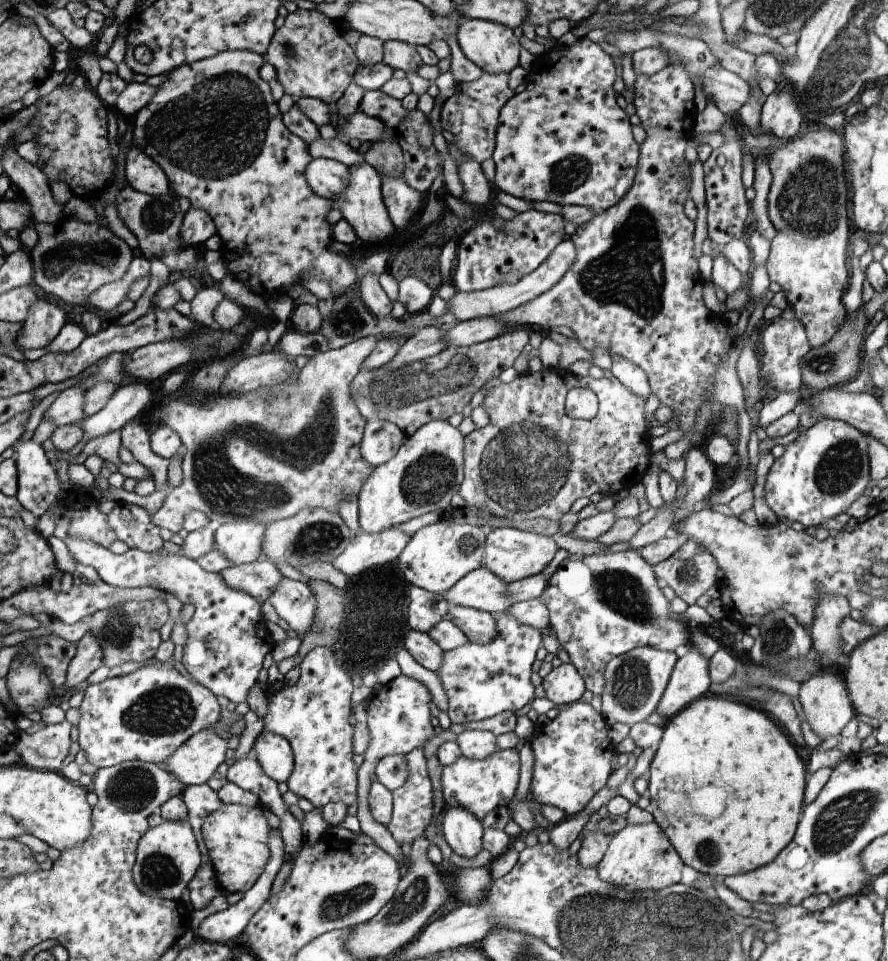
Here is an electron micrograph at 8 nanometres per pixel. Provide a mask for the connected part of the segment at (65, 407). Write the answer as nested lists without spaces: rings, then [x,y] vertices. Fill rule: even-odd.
[[[73,386],[61,392],[56,401],[44,412],[42,421],[51,422],[56,427],[79,423],[83,418],[84,390]]]

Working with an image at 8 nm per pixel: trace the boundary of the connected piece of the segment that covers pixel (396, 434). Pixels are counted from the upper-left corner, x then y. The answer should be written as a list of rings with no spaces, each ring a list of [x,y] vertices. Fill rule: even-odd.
[[[385,419],[368,420],[363,431],[363,441],[359,450],[363,460],[370,467],[387,464],[405,442],[404,432],[395,424]]]

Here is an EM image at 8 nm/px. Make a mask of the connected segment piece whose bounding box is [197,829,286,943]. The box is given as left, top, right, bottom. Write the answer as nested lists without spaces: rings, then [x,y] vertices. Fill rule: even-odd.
[[[279,829],[272,830],[272,838],[268,838],[268,846],[272,846],[272,862],[268,860],[254,886],[244,894],[244,898],[237,904],[229,906],[226,910],[216,912],[204,919],[197,931],[198,938],[212,943],[228,943],[237,940],[238,936],[240,936],[244,928],[248,925],[249,920],[252,919],[252,916],[264,905],[264,902],[266,902],[271,894],[272,884],[284,863],[286,854],[284,841],[282,840]]]

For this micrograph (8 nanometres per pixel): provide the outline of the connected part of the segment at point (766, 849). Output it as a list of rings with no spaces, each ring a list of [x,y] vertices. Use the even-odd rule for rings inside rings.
[[[708,696],[700,698],[670,719],[669,724],[663,730],[660,747],[649,770],[650,780],[647,791],[647,796],[651,801],[649,811],[654,816],[655,822],[666,832],[669,842],[680,856],[682,863],[696,871],[716,878],[752,873],[754,870],[770,865],[795,839],[794,830],[796,830],[796,826],[799,826],[798,820],[801,820],[802,808],[805,808],[804,786],[807,786],[806,778],[808,776],[794,744],[766,716],[766,712],[760,712],[760,710],[754,710],[754,708],[748,708],[744,704],[724,700],[724,698],[708,698]]]

